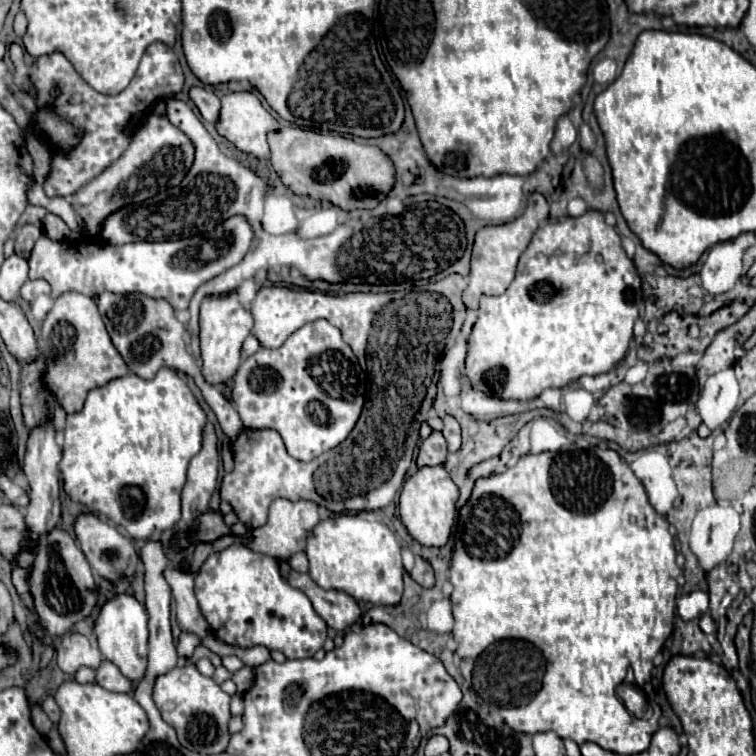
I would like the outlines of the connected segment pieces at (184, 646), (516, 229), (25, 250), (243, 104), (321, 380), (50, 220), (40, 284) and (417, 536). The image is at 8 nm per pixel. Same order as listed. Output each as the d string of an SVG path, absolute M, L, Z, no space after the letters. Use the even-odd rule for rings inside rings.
M182 632L182 634L180 634L180 642L178 642L178 654L180 654L180 656L186 656L186 658L190 660L190 656L192 656L192 652L194 652L194 648L196 648L198 644L200 644L200 638L198 638L198 636Z
M532 194L528 198L528 206L524 210L522 216L518 216L516 220L508 222L508 224L500 224L500 226L484 226L476 232L474 238L474 246L472 246L472 258L470 258L470 288L474 292L480 294L502 294L516 272L516 264L520 254L526 250L526 246L530 244L536 228L540 226L540 222L548 220L548 202L542 194Z
M22 226L20 230L16 230L14 234L14 246L16 246L16 254L22 258L30 258L30 252L36 244L36 240L42 236L42 228L40 226Z
M232 92L222 96L222 112L220 112L220 120L216 122L216 130L220 136L228 138L238 150L246 154L254 154L256 158L268 158L270 148L266 142L266 134L278 132L280 122L272 118L272 114L262 106L262 102L252 92ZM240 94L248 94L248 96L240 96Z
M314 320L296 330L280 348L260 348L256 354L246 358L234 376L234 384L230 386L230 398L244 422L244 428L276 430L286 442L288 452L302 460L314 460L326 450L336 448L346 440L350 430L354 428L366 390L366 376L352 352L352 348L342 340L342 334L328 320Z
M46 214L44 218L44 232L50 240L64 240L70 234L70 228L64 224L62 218L58 218L56 214Z
M28 280L22 290L20 290L22 298L26 302L34 302L40 294L50 294L50 284L46 280Z
M424 466L412 478L408 478L400 494L400 518L410 536L422 546L444 546L454 522L458 494L460 492L444 466Z

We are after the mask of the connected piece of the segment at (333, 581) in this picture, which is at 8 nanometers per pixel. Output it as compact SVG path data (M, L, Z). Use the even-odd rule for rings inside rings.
M354 514L320 520L306 540L306 556L310 562L310 578L326 590L340 590L350 594L354 600L386 606L394 606L402 598L404 566L400 544L382 522L370 522Z

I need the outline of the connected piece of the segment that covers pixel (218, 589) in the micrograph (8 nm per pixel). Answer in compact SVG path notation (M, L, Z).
M234 542L232 546L212 552L206 562L200 566L198 576L194 578L194 592L202 610L202 616L210 624L212 634L232 646L252 648L252 646L266 646L268 650L280 650L286 658L310 658L314 656L324 640L326 640L326 622L314 612L312 602L308 596L292 588L278 570L278 560L260 552L250 550L242 542Z

